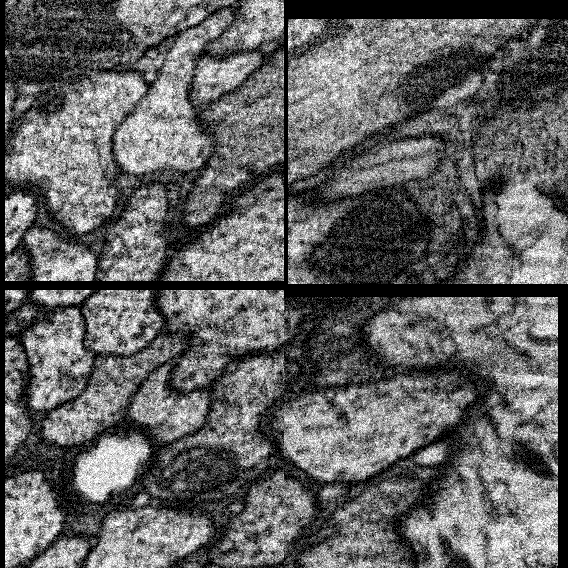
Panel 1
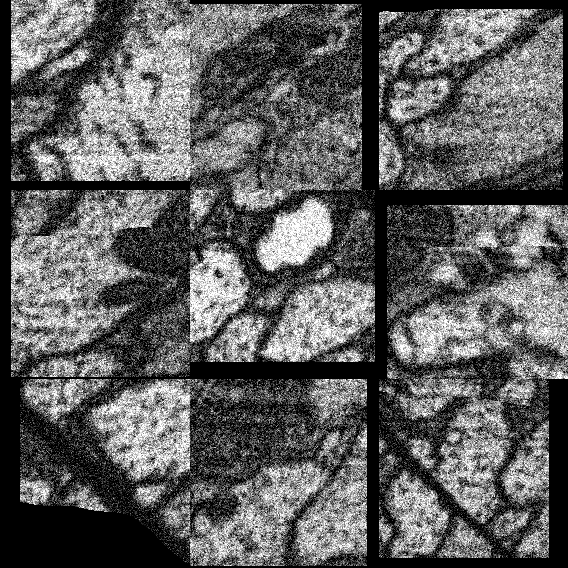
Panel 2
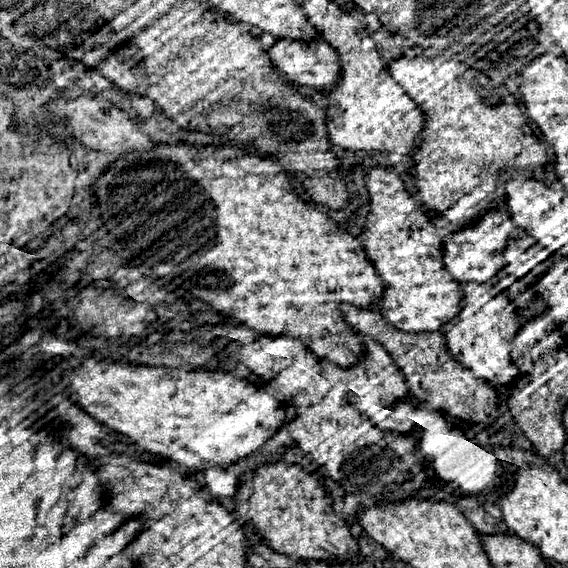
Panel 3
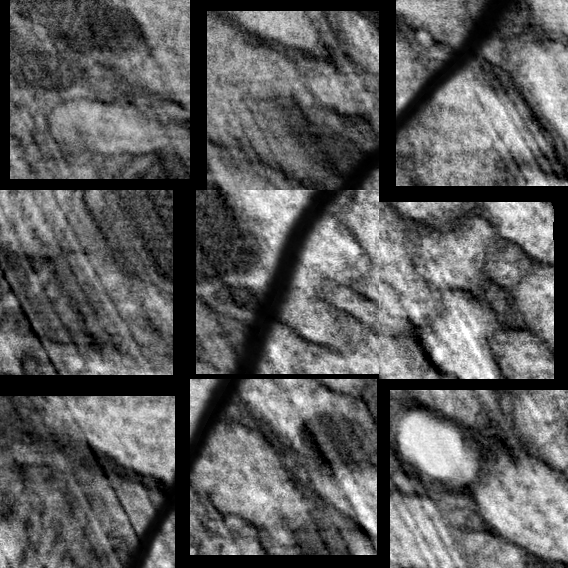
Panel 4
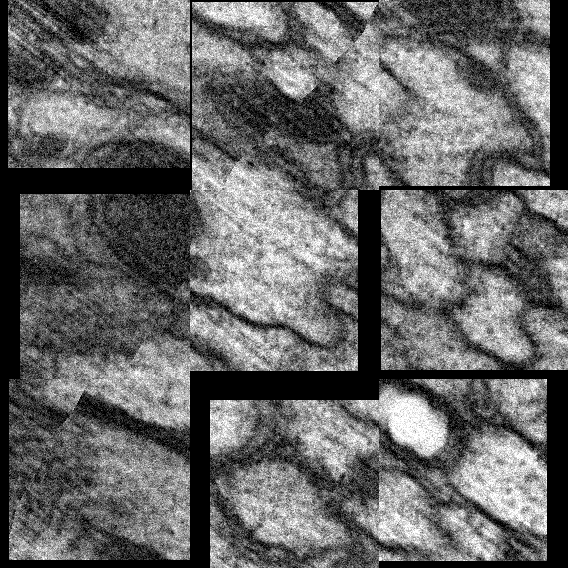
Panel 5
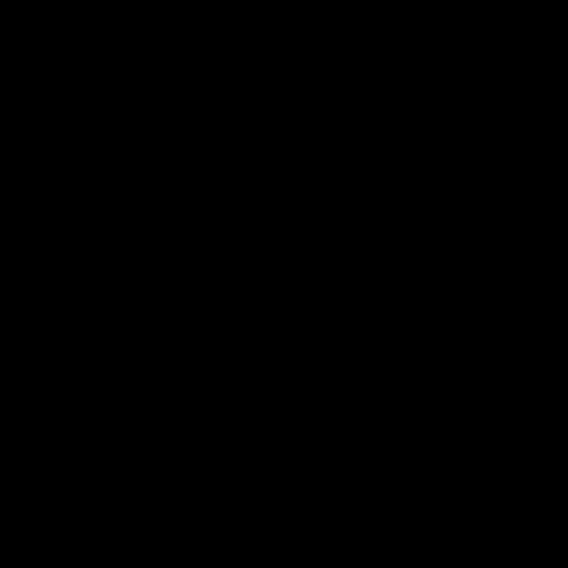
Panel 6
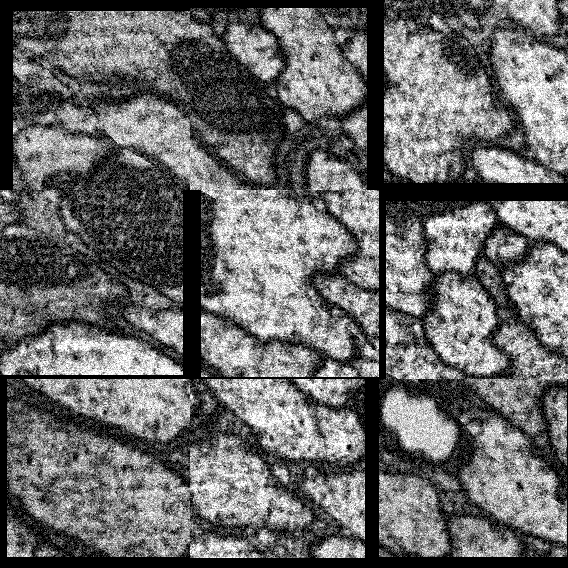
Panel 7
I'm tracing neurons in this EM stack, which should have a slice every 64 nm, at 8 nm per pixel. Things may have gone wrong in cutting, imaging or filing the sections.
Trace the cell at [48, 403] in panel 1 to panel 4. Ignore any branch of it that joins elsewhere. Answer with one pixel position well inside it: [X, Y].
[457, 342]

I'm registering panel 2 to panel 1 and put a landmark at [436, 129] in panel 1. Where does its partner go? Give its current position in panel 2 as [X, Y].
[235, 120]

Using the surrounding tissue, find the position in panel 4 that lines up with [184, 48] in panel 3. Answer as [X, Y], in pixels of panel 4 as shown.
[232, 75]

